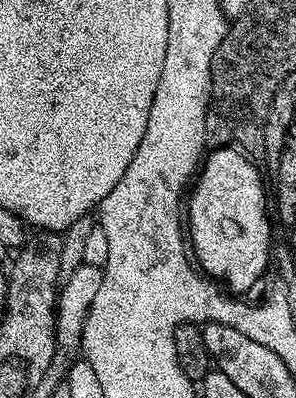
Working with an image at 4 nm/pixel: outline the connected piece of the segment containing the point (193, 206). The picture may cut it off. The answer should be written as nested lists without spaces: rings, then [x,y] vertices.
[[[217,147],[211,148],[197,170],[196,180],[189,190],[188,204],[184,209],[188,245],[197,268],[234,295],[246,295],[242,293],[248,292],[265,275],[266,268],[272,265],[272,213],[271,210],[270,213],[266,210],[269,208],[261,194],[263,187],[258,185],[259,166],[254,166],[250,161],[253,160],[242,150],[232,153],[221,152]]]

